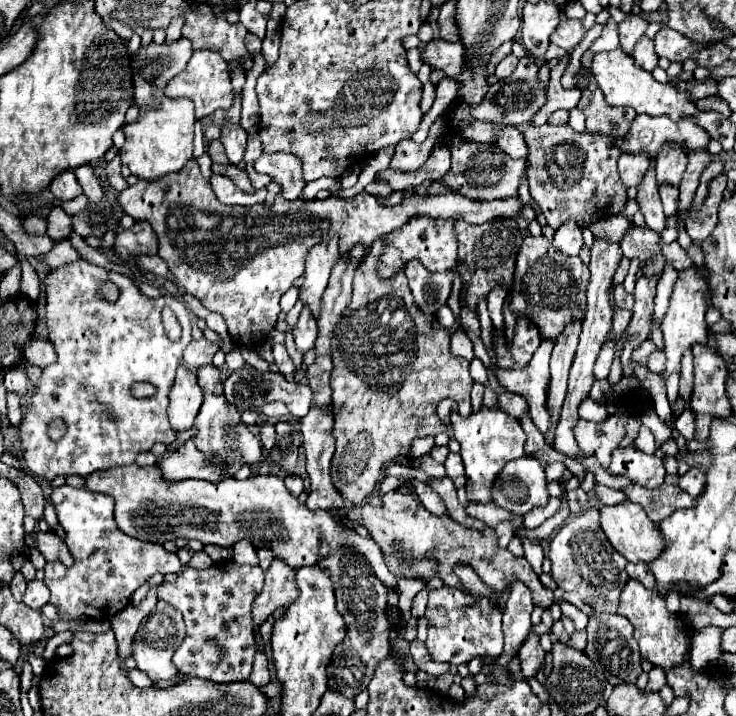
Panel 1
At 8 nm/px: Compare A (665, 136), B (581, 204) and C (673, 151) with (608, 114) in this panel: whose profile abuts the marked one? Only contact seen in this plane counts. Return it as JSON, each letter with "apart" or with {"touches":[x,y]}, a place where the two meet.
{"A":{"touches":[628,130]},"B":{"touches":[600,133]},"C":"apart"}

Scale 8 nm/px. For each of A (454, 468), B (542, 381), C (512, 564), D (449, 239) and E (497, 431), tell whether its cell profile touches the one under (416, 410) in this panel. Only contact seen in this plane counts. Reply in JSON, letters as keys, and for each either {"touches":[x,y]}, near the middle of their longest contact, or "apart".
{"A":"apart","B":"apart","C":{"touches":[359,504]},"D":{"touches":[380,262]},"E":{"touches":[463,415]}}

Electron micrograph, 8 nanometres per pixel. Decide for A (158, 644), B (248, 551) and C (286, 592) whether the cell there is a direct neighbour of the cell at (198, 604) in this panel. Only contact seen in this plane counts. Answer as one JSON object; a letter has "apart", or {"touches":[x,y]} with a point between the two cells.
{"A":{"touches":[182,638]},"B":{"touches":[243,564]},"C":{"touches":[253,600]}}

